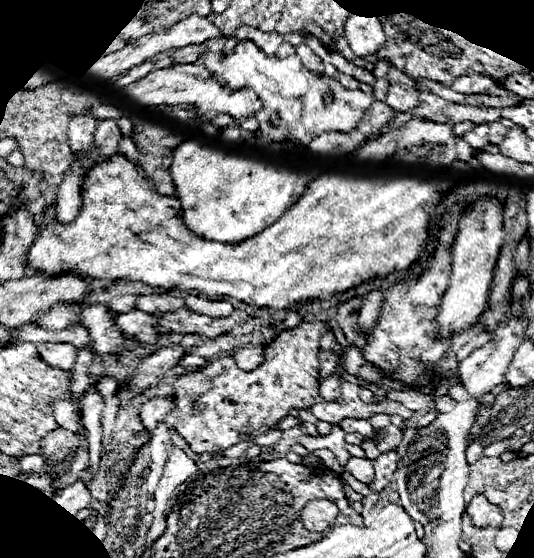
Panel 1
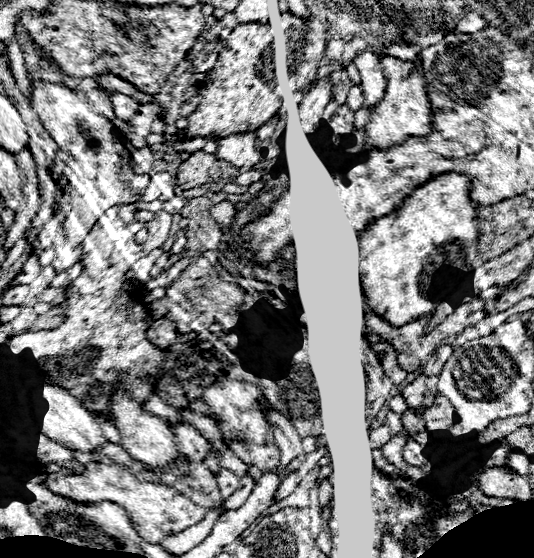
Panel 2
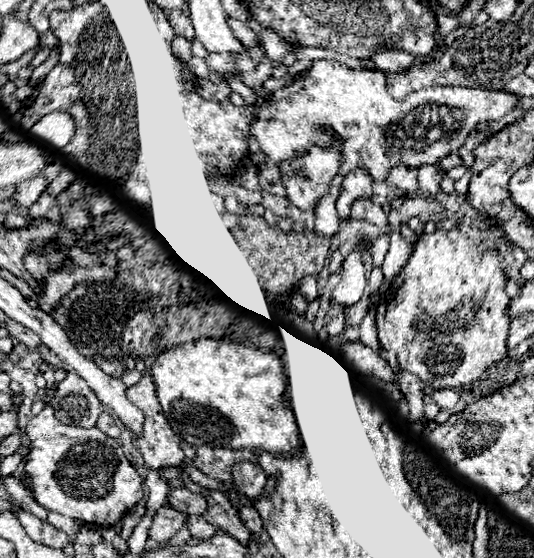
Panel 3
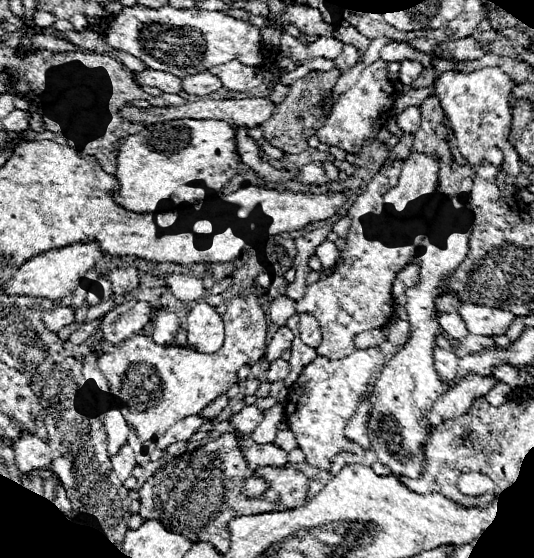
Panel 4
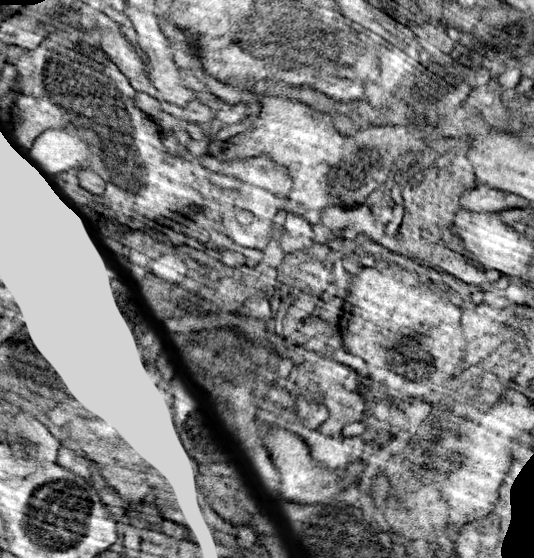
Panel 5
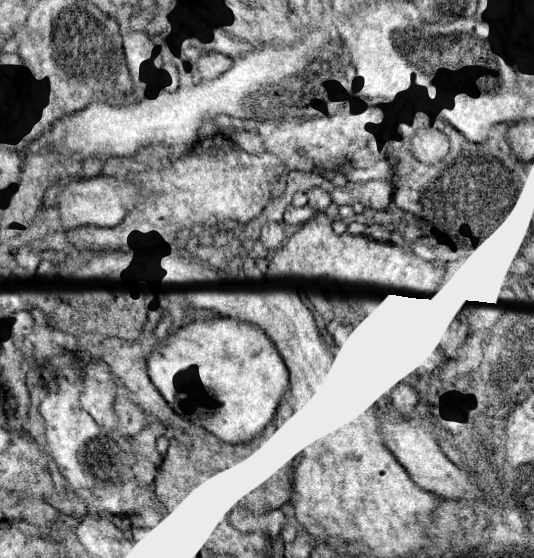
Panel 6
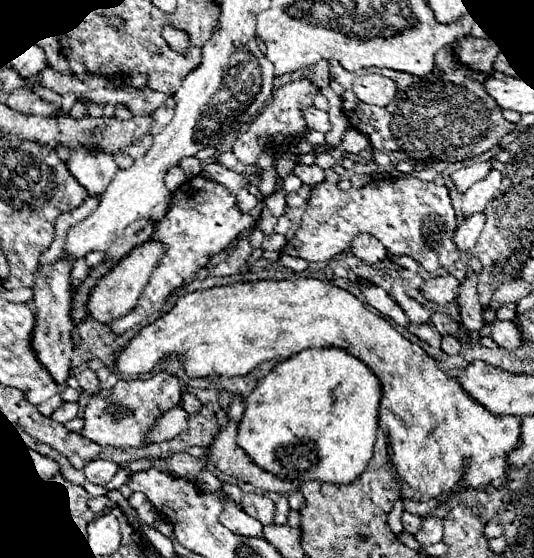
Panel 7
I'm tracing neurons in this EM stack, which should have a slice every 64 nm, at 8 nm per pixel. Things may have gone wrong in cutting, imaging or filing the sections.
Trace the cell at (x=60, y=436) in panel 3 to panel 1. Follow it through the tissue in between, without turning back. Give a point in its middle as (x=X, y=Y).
(x=299, y=101)

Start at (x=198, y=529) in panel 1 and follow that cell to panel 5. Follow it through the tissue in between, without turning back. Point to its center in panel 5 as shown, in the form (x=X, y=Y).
(x=429, y=200)

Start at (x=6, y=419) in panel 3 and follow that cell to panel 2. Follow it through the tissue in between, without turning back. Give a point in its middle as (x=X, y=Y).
(x=499, y=481)

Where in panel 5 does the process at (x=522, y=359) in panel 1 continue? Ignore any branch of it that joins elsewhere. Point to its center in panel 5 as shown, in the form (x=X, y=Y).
(x=128, y=60)

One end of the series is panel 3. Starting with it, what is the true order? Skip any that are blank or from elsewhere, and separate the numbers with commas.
3, 5, 2, 4, 6, 7, 1

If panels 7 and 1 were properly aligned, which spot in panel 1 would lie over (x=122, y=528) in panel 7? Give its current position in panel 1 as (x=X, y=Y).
(x=348, y=45)

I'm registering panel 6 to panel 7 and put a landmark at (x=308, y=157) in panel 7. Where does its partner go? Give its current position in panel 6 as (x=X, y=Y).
(x=326, y=183)

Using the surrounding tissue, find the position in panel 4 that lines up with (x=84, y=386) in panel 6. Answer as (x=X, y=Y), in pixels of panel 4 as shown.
(x=249, y=72)

